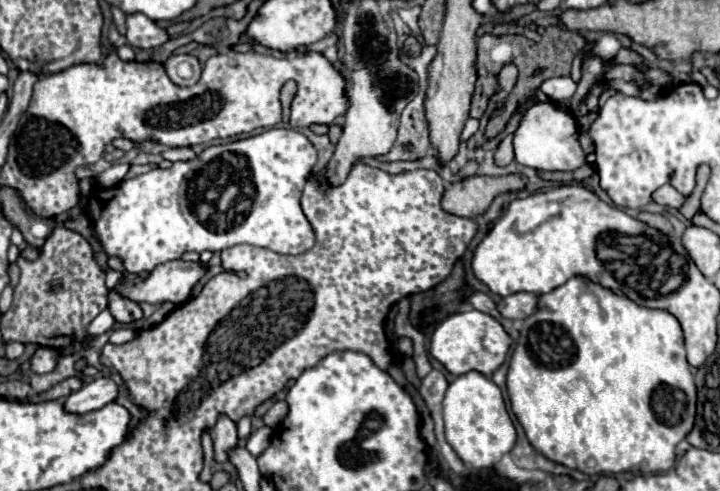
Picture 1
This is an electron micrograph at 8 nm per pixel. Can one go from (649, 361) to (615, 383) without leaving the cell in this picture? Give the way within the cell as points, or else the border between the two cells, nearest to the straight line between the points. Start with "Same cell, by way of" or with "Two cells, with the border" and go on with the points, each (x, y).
Same cell, by way of (632, 366)

